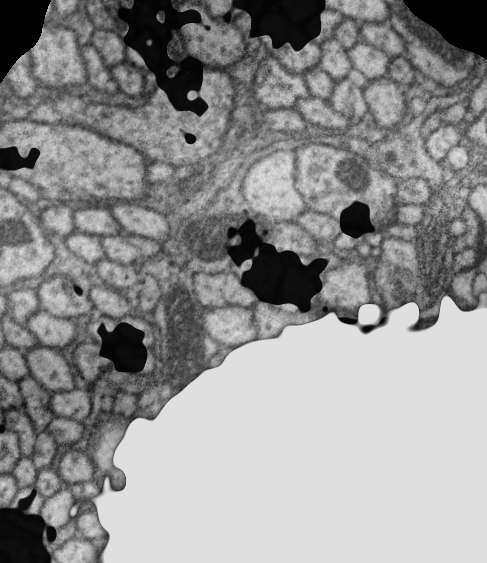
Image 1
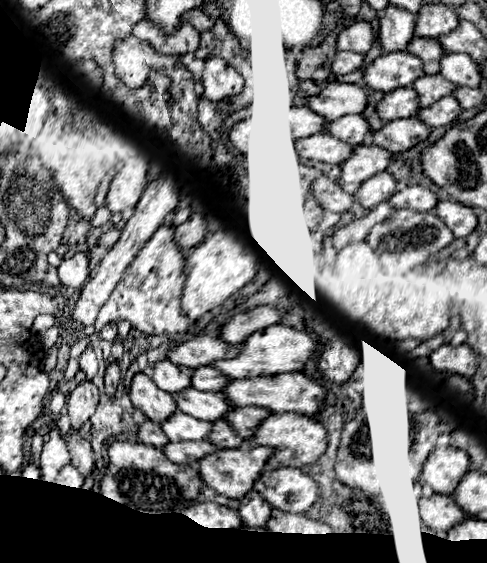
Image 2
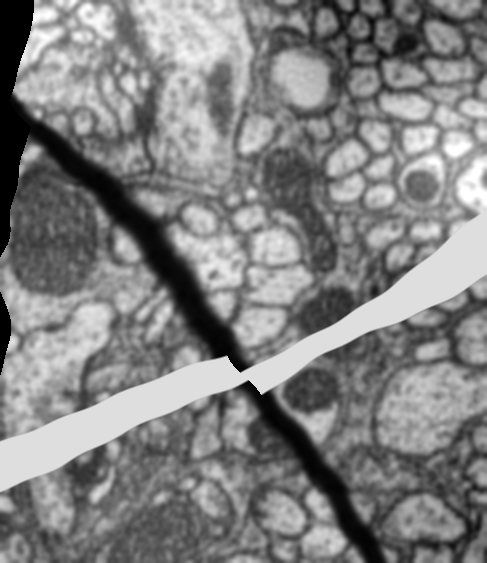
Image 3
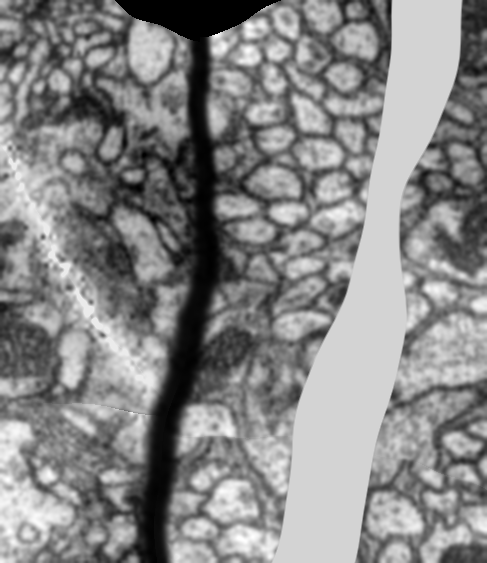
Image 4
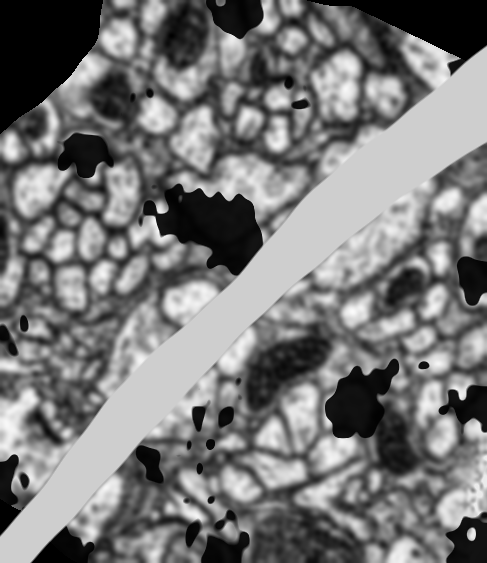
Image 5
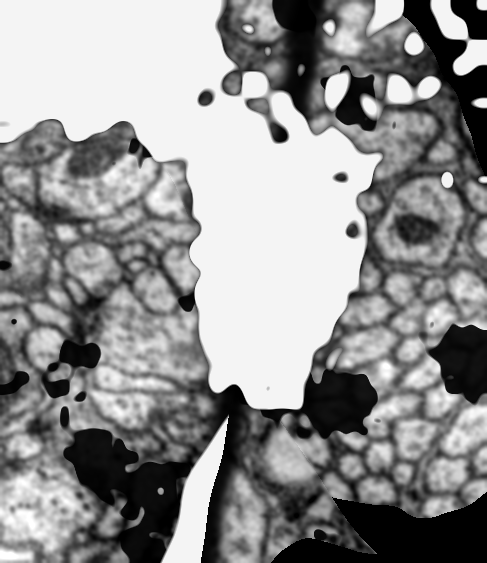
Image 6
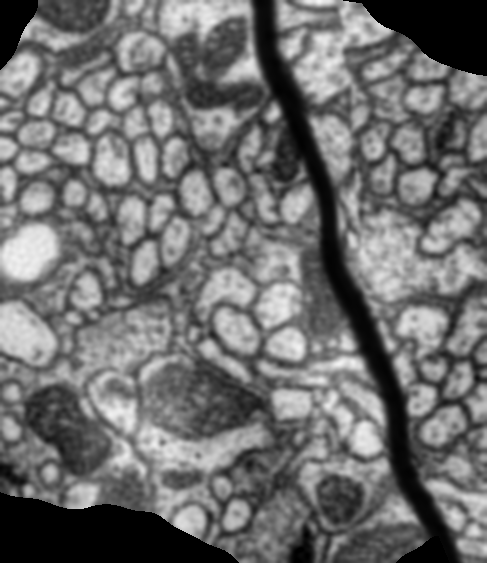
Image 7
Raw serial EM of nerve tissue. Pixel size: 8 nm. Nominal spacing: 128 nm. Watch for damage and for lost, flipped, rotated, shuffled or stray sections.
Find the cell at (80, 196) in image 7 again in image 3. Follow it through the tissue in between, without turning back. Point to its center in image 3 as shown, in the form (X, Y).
(363, 53)

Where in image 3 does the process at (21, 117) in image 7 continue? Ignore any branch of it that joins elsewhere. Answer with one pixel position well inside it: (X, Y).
(403, 6)

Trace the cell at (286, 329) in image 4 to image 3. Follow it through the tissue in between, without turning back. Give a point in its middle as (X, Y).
(425, 317)

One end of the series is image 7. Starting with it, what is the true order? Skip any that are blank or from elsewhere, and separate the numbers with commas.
7, 2, 5, 4, 1, 6, 3

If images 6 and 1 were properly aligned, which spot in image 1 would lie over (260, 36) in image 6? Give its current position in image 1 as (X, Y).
(214, 55)

